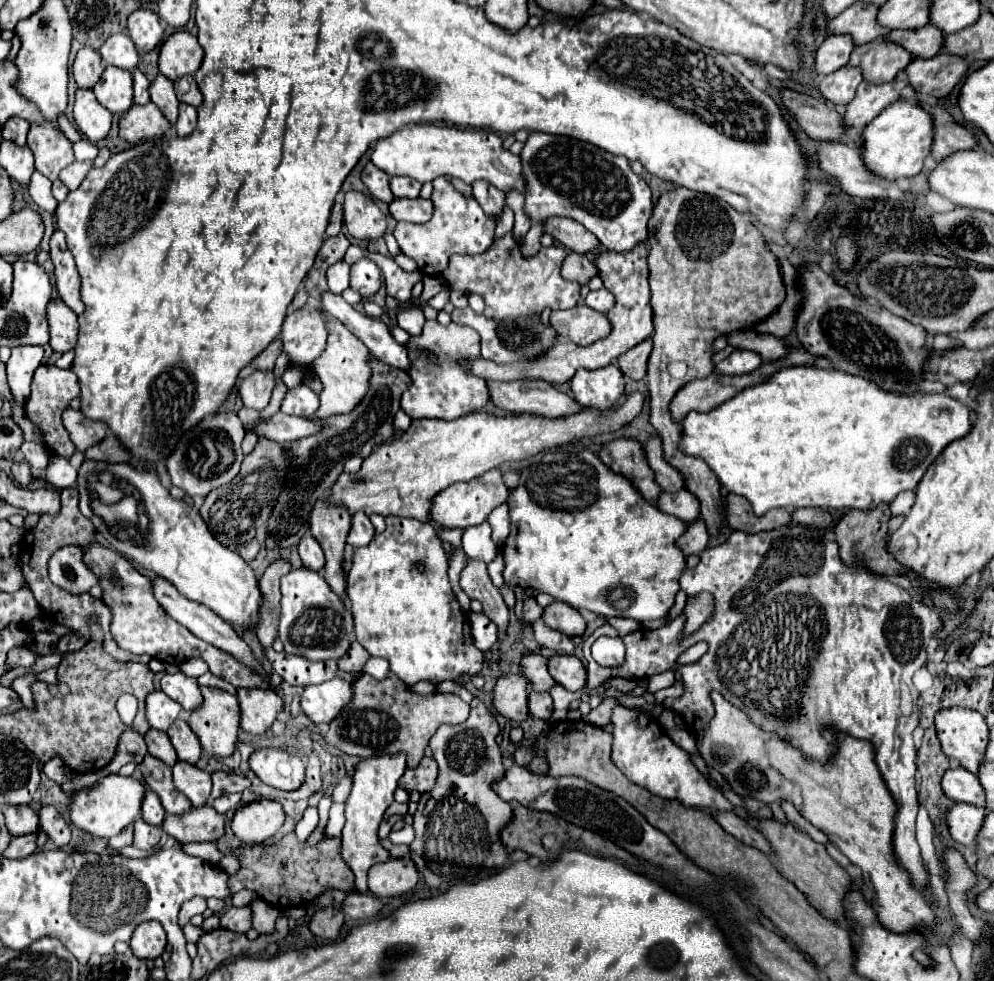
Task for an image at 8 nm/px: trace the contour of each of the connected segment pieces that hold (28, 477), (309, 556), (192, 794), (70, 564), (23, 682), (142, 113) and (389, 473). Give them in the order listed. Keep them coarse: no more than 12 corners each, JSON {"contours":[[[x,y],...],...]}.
{"contours":[[[28,461],[12,463],[12,477],[16,483],[28,485],[32,473]],[[304,535],[298,553],[304,567],[320,571],[324,553],[312,535]],[[186,761],[172,767],[174,787],[192,801],[208,803],[212,781]],[[68,545],[50,557],[50,579],[68,593],[86,593],[98,577],[82,549]],[[22,675],[14,679],[12,689],[20,695],[22,703],[32,709],[30,685],[36,675]],[[154,103],[132,105],[120,137],[132,145],[162,137],[168,119]],[[644,395],[572,417],[414,419],[342,473],[332,505],[430,521],[432,497],[618,431]]]}

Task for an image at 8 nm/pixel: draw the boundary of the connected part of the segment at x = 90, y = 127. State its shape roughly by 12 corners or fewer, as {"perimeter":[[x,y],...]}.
{"perimeter":[[78,89],[74,123],[88,141],[110,131],[112,113]]}

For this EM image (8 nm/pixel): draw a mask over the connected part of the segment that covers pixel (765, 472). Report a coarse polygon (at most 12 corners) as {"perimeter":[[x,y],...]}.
{"perimeter":[[784,367],[678,447],[774,507],[916,489],[970,411]]}

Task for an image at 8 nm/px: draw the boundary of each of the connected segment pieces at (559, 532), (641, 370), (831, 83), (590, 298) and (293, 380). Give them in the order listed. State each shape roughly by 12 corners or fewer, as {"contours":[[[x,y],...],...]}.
{"contours":[[[598,455],[594,503],[512,489],[504,581],[522,603],[668,615],[684,523]],[[652,341],[638,343],[618,357],[620,371],[640,381],[646,375],[646,361]],[[840,67],[822,77],[820,93],[844,109],[862,83],[858,67]],[[608,289],[590,291],[584,303],[600,313],[614,307]],[[288,363],[282,373],[282,383],[288,389],[302,383],[302,373],[296,365]]]}

